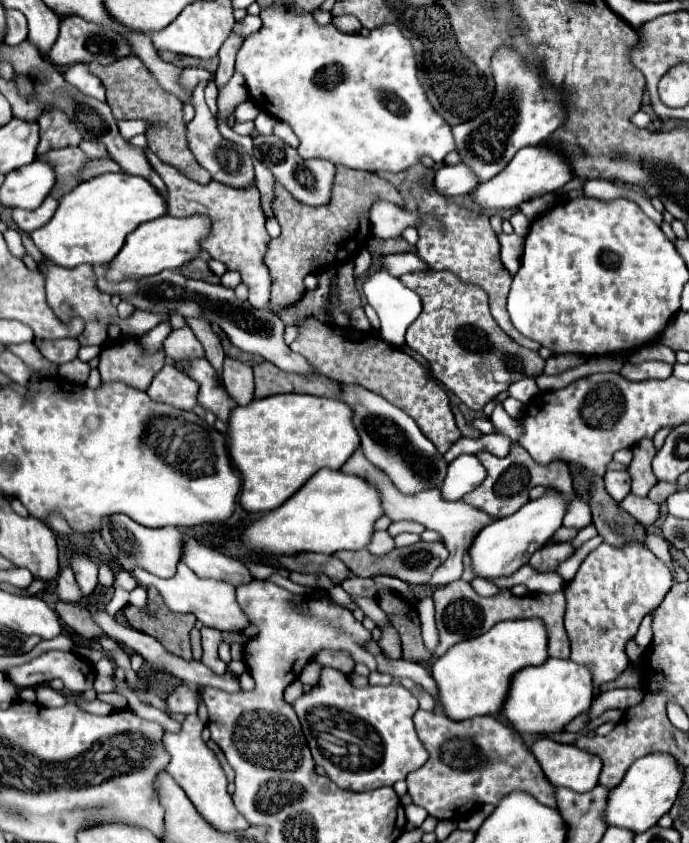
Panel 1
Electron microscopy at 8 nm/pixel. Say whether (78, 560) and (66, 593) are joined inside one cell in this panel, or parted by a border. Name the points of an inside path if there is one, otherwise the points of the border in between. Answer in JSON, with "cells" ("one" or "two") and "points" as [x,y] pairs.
{"cells":"two","points":[[70,566],[73,570],[76,582],[79,584],[80,590],[83,592],[84,596]]}

